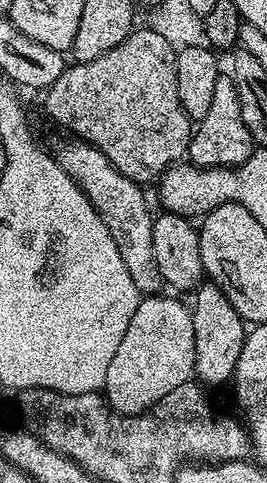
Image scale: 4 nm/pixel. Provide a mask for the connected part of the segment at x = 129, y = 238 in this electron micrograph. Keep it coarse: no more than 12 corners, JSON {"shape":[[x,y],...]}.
{"shape":[[69,139],[56,161],[109,227],[145,295],[162,288],[153,213],[138,182],[95,145]]}

